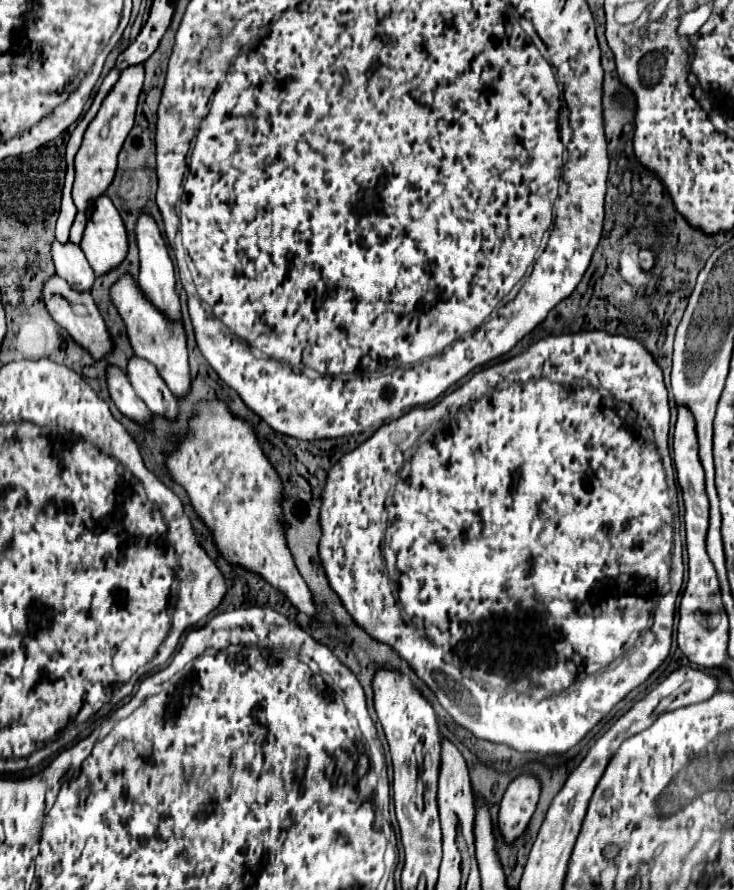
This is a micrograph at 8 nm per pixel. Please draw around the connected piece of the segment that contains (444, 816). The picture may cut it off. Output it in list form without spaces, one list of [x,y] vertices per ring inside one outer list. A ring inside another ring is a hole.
[[[443,738],[443,764],[439,780],[439,816],[443,830],[443,862],[439,872],[479,872],[475,858],[475,796],[467,762],[461,752]]]

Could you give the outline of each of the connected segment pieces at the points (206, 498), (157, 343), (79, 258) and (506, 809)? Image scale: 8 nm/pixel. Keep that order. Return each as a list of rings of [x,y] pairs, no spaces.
[[[201,402],[199,414],[191,420],[191,434],[167,456],[167,468],[177,484],[185,488],[199,518],[215,532],[217,548],[241,568],[259,572],[275,588],[283,590],[289,602],[309,618],[317,616],[313,594],[301,578],[285,542],[281,524],[281,482],[275,468],[257,444],[253,428],[235,418],[223,402]]]
[[[123,276],[113,288],[111,288],[111,300],[117,306],[121,318],[127,324],[129,340],[135,350],[135,354],[147,362],[151,362],[163,382],[169,386],[175,398],[183,398],[191,390],[191,372],[189,372],[189,356],[187,356],[187,344],[185,344],[185,332],[181,324],[171,324],[157,308],[149,304],[149,300],[143,296],[139,286],[135,286],[131,276]]]
[[[67,242],[67,244],[53,244],[53,262],[57,268],[57,274],[75,290],[75,292],[91,292],[95,274],[93,268],[89,268],[89,262],[85,260],[79,246]]]
[[[531,774],[517,776],[509,784],[499,804],[499,832],[507,844],[513,844],[525,832],[535,812],[539,792],[541,792],[541,784]]]

